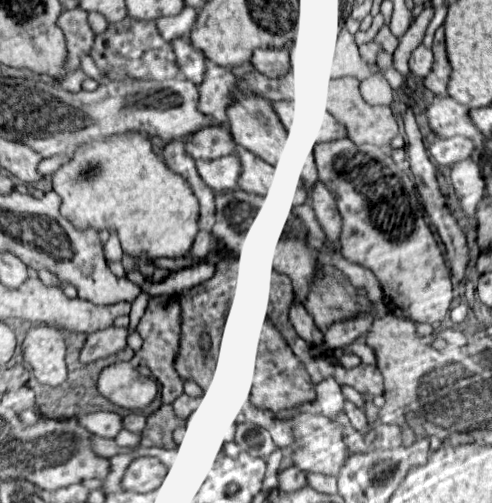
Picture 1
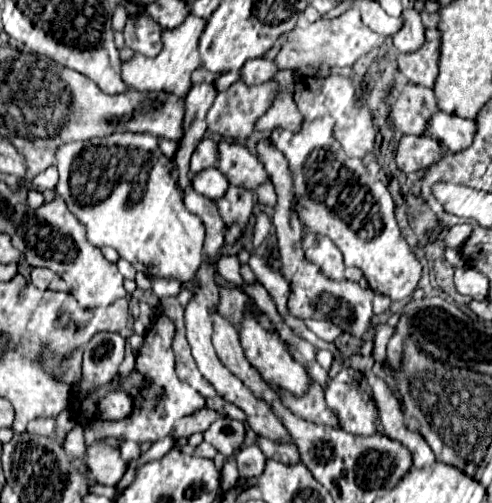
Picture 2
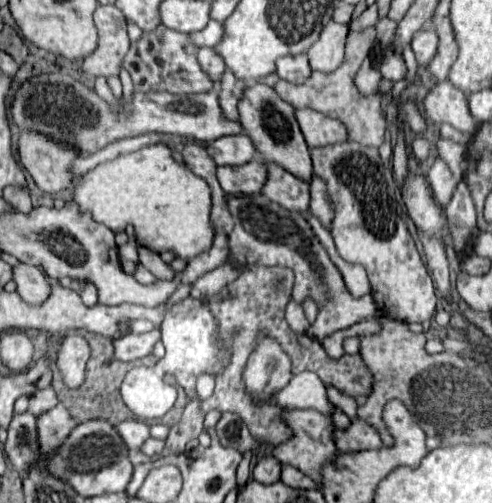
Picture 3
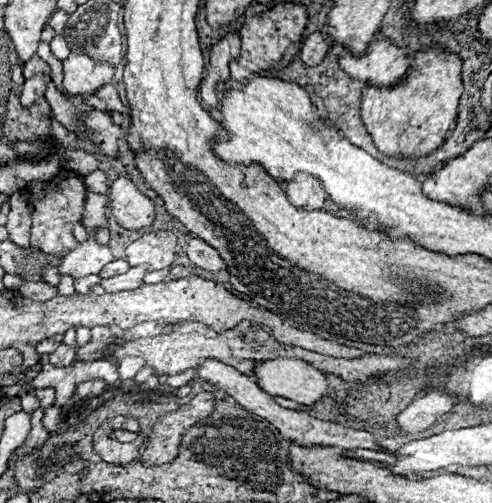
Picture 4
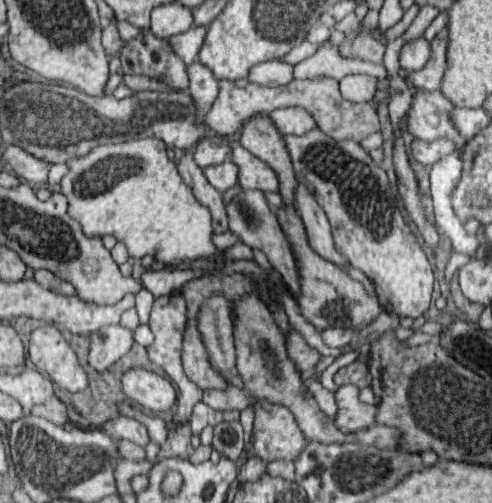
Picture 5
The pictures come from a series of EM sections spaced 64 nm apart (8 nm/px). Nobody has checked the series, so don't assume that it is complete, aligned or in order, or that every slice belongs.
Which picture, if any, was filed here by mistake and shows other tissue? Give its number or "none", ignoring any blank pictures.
4

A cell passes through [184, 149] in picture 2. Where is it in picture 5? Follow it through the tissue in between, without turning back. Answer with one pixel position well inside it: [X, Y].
[203, 87]

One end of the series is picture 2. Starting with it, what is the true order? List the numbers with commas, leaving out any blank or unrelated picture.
2, 5, 1, 3

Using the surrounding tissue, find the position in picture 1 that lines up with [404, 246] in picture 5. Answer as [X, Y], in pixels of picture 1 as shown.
[422, 252]

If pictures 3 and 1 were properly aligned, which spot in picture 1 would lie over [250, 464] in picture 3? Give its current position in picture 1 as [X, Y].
[280, 473]

